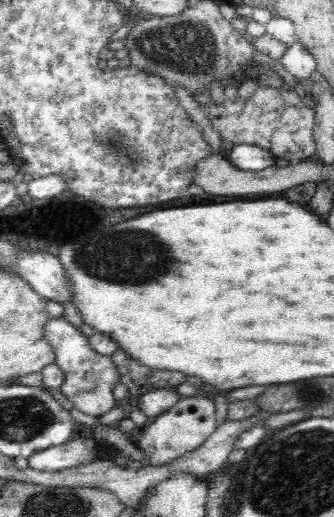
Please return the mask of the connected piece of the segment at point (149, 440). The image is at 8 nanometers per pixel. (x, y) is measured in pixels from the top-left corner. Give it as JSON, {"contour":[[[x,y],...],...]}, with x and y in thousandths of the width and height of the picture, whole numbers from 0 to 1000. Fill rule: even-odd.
{"contour":[[[545,768],[536,779],[509,787],[497,799],[443,814],[416,832],[419,839],[407,853],[407,861],[443,880],[443,899],[503,899],[509,892],[605,861],[653,824],[647,822],[644,779],[647,774],[623,768]]]}

